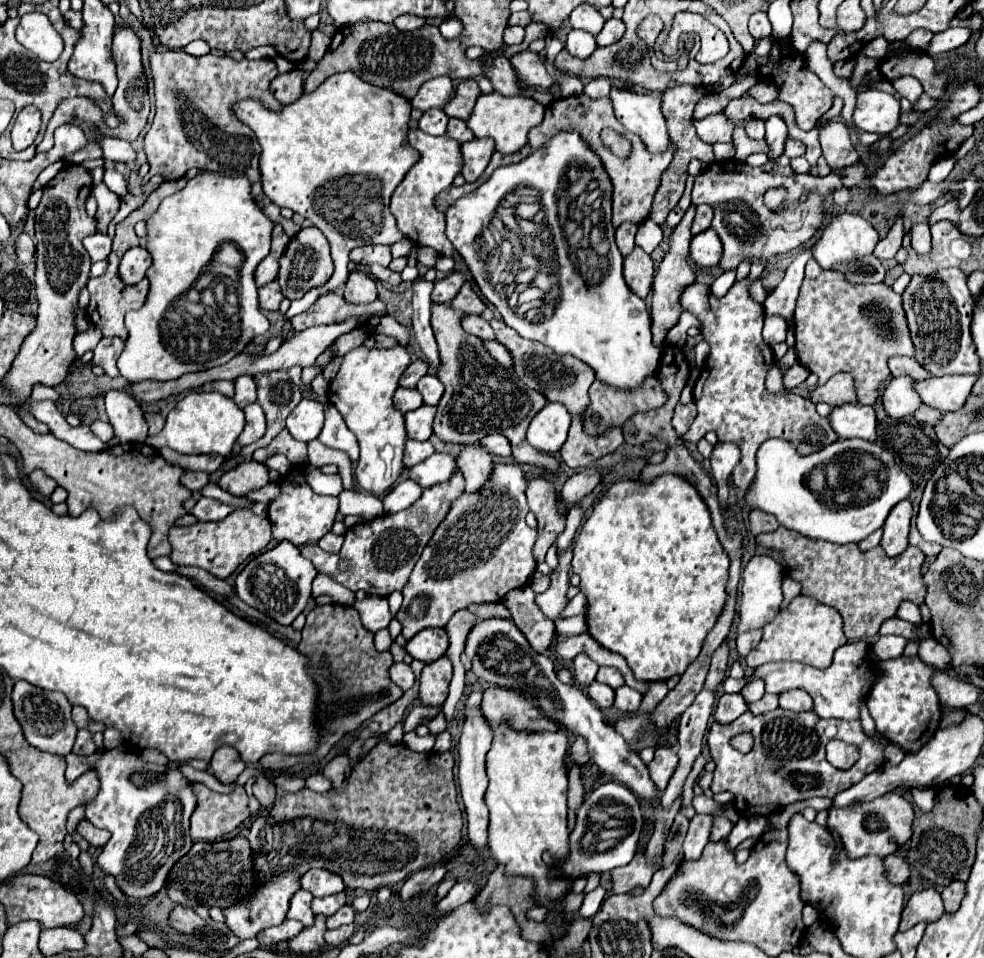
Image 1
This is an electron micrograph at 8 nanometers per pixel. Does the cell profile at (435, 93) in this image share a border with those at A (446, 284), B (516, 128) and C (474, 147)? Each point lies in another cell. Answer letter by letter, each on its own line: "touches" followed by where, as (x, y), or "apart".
A: apart
B: apart
C: apart

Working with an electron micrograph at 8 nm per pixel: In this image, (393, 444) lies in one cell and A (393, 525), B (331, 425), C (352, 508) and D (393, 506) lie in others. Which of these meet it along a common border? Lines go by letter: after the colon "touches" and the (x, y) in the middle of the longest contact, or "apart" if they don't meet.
A: apart
B: touches (347, 427)
C: touches (368, 492)
D: touches (389, 488)

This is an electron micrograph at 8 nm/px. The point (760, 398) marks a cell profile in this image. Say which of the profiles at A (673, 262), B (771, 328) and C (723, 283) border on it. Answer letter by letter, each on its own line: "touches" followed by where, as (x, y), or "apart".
A: touches (682, 293)
B: touches (762, 335)
C: touches (721, 296)

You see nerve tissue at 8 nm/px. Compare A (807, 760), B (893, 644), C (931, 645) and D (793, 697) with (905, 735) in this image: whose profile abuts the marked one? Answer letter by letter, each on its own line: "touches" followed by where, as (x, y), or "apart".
A: touches (885, 737)
B: touches (890, 658)
C: touches (925, 662)
D: apart

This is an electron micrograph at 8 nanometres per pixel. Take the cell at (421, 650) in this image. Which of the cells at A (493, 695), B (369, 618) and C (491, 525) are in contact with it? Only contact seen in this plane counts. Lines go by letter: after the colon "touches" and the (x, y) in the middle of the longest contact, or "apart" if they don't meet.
A: apart
B: apart
C: touches (424, 628)

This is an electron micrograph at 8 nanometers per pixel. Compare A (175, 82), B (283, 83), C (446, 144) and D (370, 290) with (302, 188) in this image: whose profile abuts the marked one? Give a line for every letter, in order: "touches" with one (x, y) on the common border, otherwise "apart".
A: touches (256, 140)
B: touches (294, 101)
C: touches (401, 180)
D: touches (346, 277)

